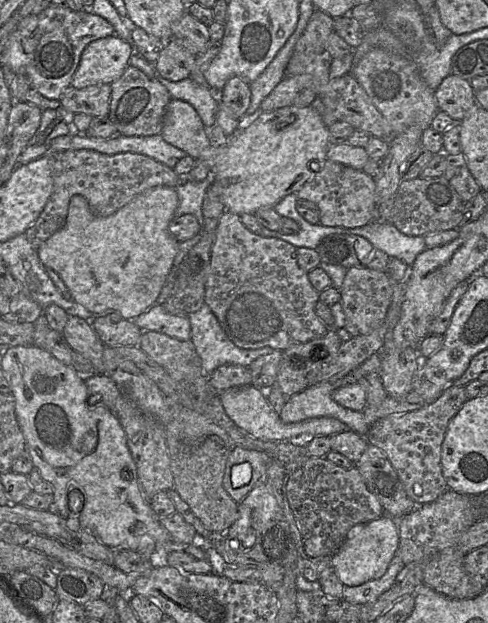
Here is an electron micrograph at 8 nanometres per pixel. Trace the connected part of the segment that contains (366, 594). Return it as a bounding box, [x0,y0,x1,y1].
[343,553,405,604]

